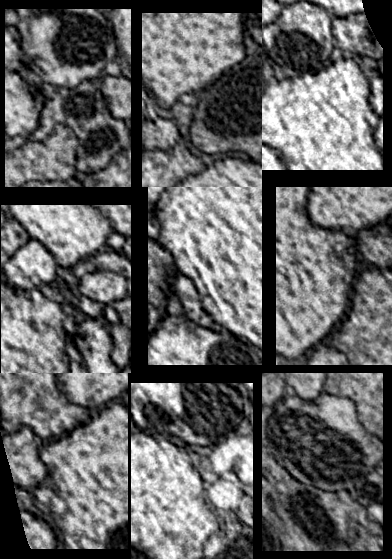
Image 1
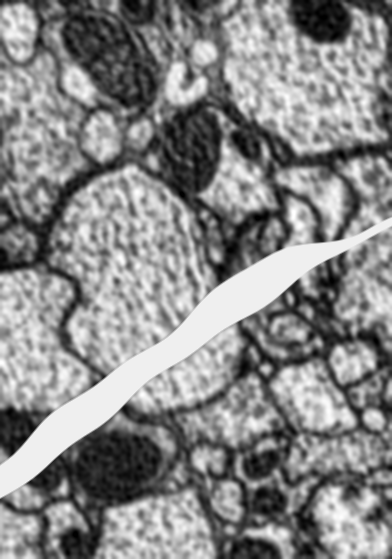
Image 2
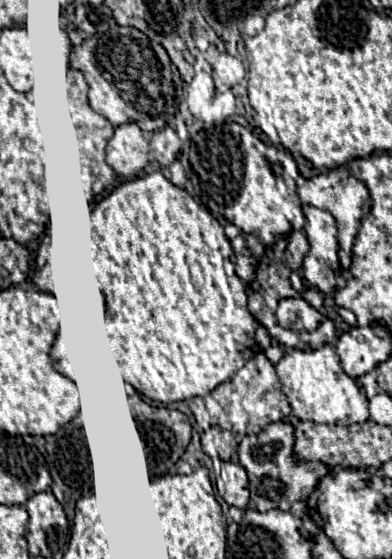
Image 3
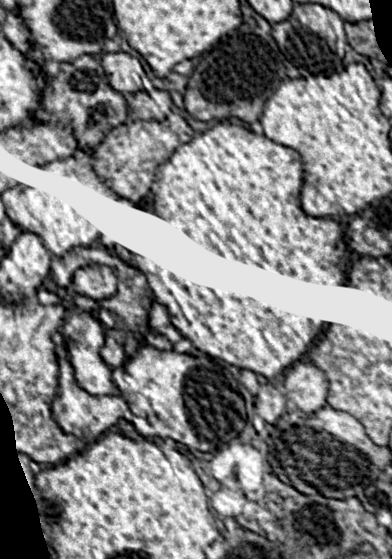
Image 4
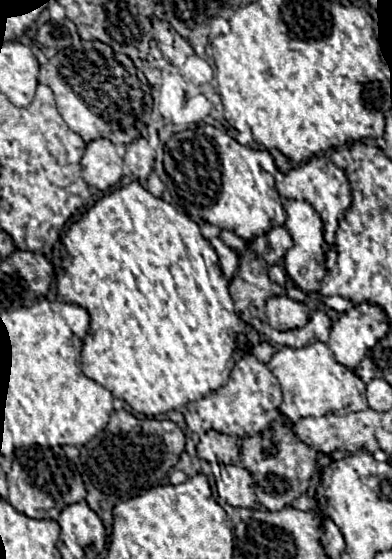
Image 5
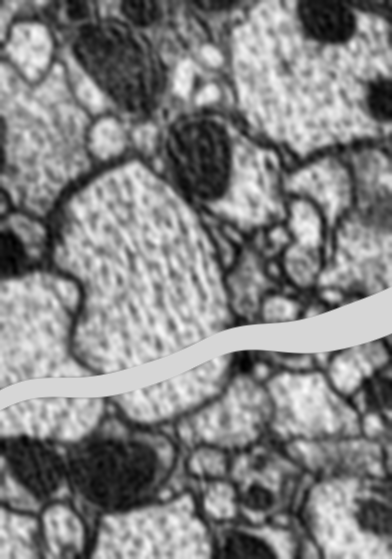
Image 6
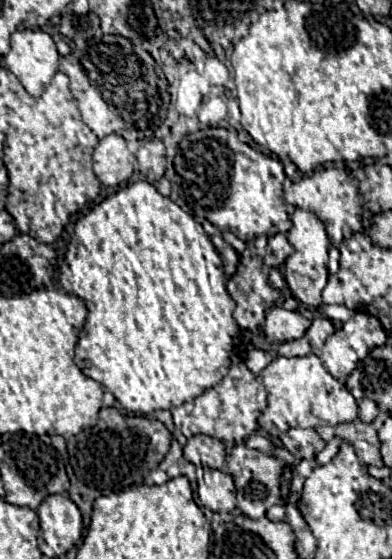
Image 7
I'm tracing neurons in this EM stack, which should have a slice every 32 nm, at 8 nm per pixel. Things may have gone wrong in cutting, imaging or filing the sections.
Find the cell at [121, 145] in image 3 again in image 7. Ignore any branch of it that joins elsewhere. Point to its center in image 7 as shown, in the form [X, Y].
[113, 163]

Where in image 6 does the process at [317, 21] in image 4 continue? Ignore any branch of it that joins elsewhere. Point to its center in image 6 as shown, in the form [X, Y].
[27, 476]

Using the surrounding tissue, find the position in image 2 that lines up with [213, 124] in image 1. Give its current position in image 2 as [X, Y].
[152, 452]

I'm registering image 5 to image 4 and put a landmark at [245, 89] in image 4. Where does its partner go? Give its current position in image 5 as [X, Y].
[123, 441]

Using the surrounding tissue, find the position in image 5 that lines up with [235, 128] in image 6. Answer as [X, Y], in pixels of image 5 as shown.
[227, 137]

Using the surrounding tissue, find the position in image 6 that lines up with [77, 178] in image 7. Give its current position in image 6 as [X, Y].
[71, 157]

